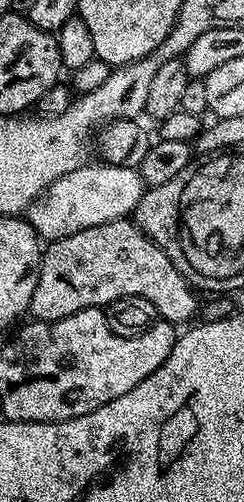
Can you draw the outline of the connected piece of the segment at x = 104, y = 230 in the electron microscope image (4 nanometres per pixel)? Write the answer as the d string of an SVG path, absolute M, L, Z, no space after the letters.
M127 217L85 228L64 239L49 241L43 247L36 275L38 284L28 305L28 314L38 322L57 322L66 316L74 316L74 312L103 308L122 296L142 296L142 300L150 300L157 315L173 324L191 323L191 318L198 314L202 306L201 299L196 299L198 294L192 283L185 280L178 268L174 268L170 256L166 256L166 252L162 252L162 248L158 248L158 244L154 244L154 240L150 240L135 221Z

